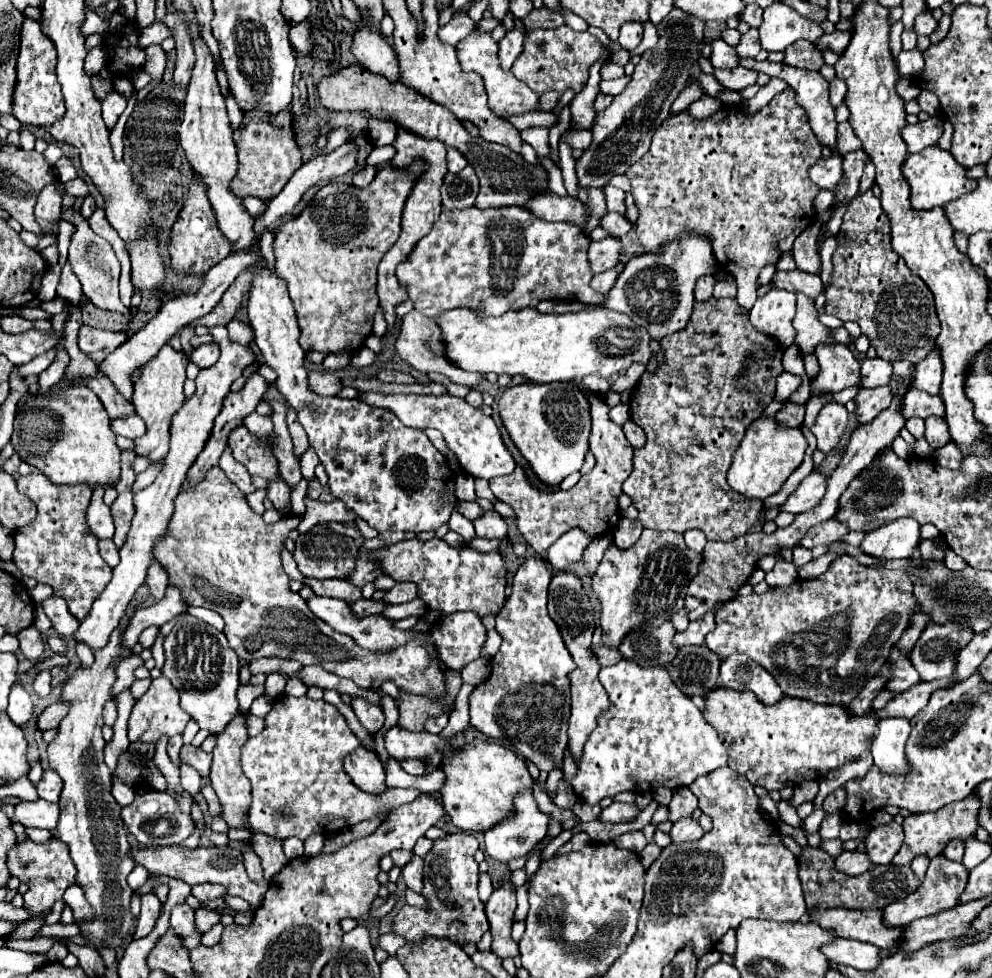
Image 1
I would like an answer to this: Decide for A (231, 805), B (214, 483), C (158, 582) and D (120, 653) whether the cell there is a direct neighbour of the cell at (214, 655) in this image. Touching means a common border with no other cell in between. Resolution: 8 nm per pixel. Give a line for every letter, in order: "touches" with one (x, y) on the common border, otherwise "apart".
A: touches (228, 723)
B: touches (231, 647)
C: apart
D: apart

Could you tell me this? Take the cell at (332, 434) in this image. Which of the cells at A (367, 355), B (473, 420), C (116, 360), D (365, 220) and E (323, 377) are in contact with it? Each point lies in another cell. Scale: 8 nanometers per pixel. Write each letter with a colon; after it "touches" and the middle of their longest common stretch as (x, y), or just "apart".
A: apart
B: touches (389, 411)
C: touches (254, 261)
D: touches (293, 309)
E: touches (314, 391)

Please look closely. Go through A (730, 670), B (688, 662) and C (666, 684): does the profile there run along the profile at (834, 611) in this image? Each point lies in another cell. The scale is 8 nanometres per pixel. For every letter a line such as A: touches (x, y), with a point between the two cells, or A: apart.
A: touches (760, 666)
B: touches (712, 651)
C: apart

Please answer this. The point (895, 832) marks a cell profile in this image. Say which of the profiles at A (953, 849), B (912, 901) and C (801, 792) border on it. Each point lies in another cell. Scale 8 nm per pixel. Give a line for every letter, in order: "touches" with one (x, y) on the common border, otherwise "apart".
A: apart
B: apart
C: apart

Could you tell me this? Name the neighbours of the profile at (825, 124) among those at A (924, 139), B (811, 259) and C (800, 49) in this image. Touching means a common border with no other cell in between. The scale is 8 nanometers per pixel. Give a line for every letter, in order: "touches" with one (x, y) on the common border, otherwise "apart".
A: apart
B: apart
C: touches (798, 67)

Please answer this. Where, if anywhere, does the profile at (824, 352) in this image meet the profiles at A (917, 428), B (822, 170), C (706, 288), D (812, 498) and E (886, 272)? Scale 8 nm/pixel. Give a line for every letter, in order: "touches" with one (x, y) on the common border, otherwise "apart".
A: apart
B: apart
C: apart
D: apart
E: apart

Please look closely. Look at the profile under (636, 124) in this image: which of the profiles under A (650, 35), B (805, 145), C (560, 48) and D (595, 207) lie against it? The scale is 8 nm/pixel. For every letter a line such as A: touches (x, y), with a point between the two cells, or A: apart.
A: touches (657, 40)
B: touches (649, 146)
C: apart
D: touches (590, 187)

